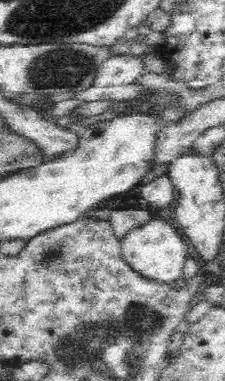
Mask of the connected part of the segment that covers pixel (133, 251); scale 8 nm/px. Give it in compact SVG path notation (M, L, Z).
M151 218L148 223L132 229L121 240L122 256L132 269L147 279L172 285L176 283L176 280L184 277L184 264L192 252L190 246L186 245L182 238L181 232L172 220Z

